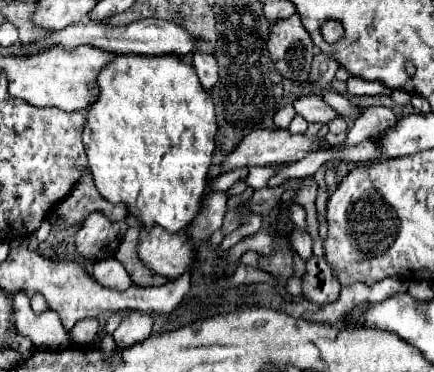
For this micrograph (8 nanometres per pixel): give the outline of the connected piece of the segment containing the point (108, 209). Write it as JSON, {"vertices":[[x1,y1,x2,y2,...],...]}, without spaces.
{"vertices":[[86,170,80,180,72,186,70,194,62,198,56,204,56,214,70,226,80,226,84,218,88,218,90,212,102,212,112,222,124,220,126,206,114,206,112,202,106,202,102,194,98,194,98,188,94,186,94,180,90,178,90,172]]}

